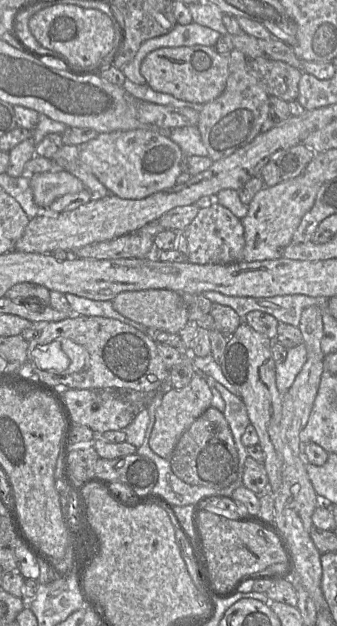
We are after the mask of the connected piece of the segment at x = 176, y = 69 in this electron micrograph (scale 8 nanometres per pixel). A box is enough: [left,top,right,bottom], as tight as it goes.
[140,45,229,104]

